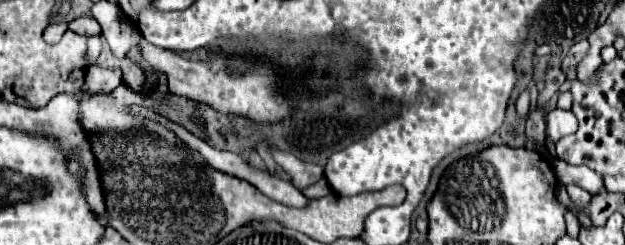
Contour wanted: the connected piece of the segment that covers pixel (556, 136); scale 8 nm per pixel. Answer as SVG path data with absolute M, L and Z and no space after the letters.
M554 108L548 112L548 136L558 142L566 134L574 134L578 128L578 120L572 110Z

